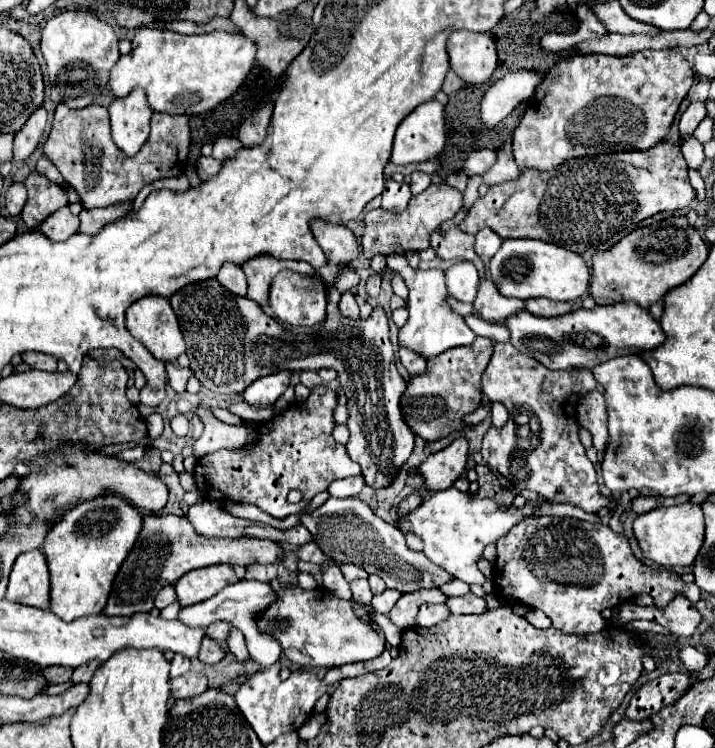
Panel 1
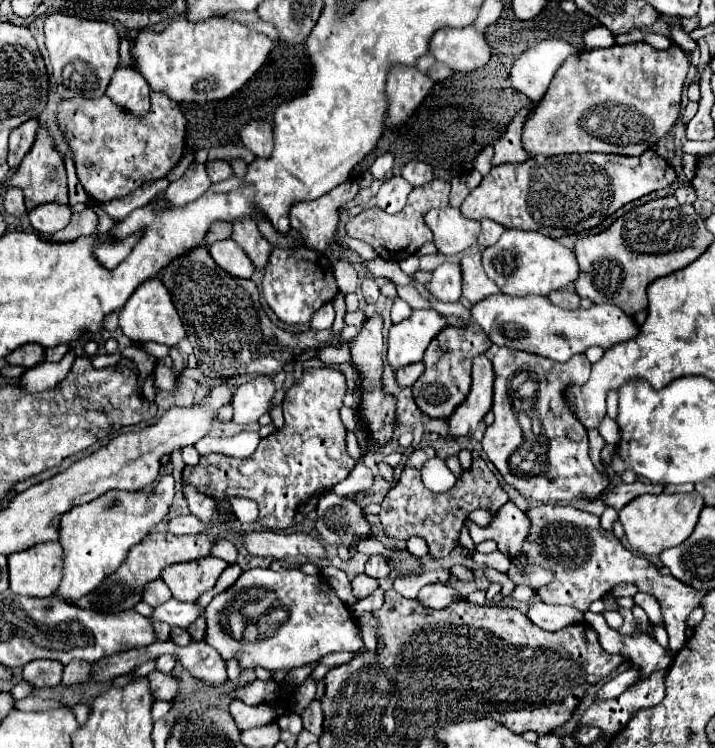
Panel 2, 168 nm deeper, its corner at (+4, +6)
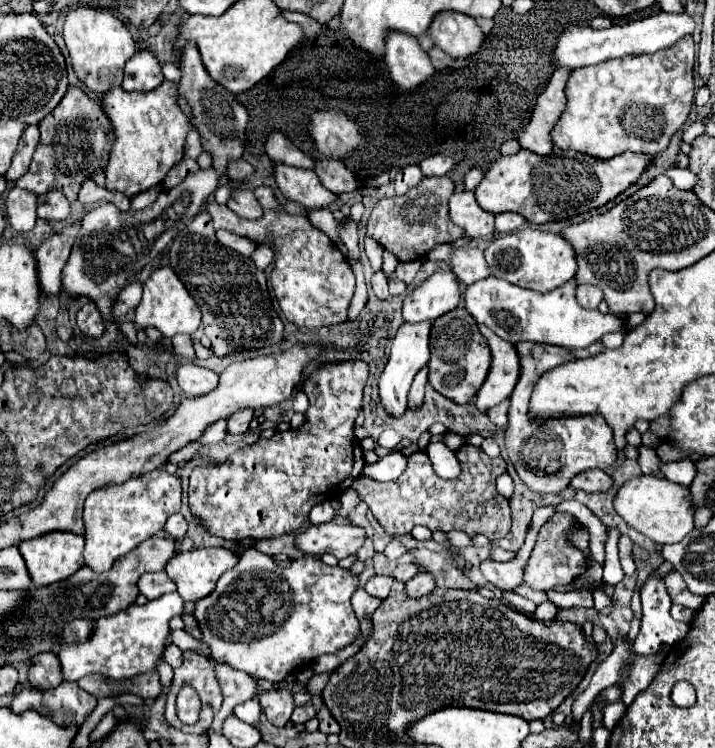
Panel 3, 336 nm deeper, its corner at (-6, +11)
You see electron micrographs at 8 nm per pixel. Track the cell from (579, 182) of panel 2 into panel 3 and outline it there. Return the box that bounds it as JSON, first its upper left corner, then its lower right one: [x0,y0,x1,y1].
[474,150,652,224]

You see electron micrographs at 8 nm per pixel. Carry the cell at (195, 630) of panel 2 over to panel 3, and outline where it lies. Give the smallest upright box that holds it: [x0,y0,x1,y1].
[182,614,202,640]

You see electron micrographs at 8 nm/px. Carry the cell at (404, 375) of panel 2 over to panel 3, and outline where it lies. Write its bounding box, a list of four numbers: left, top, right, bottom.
[408,368,428,410]

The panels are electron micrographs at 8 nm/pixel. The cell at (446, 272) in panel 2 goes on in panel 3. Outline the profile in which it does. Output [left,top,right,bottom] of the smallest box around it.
[404,272,460,324]

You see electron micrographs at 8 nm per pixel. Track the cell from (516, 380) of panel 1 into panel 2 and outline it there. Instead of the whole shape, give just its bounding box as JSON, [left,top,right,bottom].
[482,345,610,501]

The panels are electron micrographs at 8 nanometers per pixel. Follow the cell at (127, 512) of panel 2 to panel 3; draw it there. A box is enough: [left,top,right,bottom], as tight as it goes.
[84,468,182,572]

